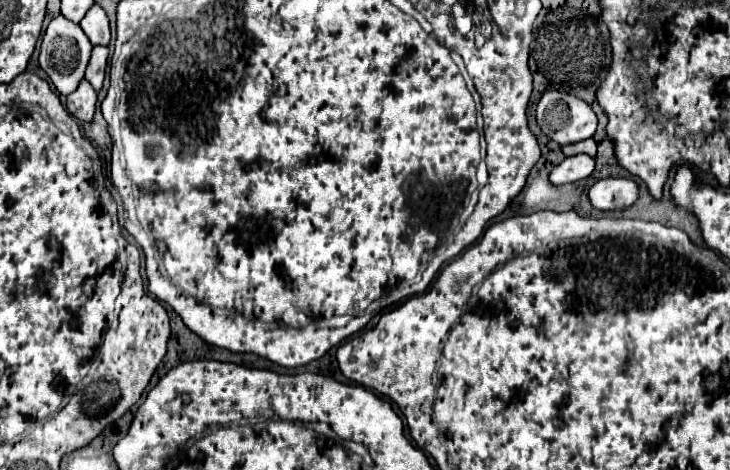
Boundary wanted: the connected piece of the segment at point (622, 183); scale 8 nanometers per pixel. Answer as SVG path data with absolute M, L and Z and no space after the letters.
M606 178L590 188L590 202L598 210L624 210L638 200L638 194L632 178Z

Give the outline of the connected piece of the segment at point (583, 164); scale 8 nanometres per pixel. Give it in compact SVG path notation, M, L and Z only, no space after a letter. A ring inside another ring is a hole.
M578 154L572 158L566 158L562 164L558 164L550 172L550 182L552 184L570 184L588 178L594 172L594 160L588 158L586 154Z

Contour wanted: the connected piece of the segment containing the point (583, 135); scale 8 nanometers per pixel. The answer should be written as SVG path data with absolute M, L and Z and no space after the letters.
M552 90L540 98L536 120L540 130L560 146L592 138L598 124L594 110L584 100L560 90Z

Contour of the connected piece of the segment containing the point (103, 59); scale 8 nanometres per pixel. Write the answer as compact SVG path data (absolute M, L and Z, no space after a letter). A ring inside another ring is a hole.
M96 46L92 50L92 58L90 64L86 68L86 80L92 84L92 88L96 92L100 92L102 84L104 84L104 74L106 74L106 64L108 64L108 48Z

